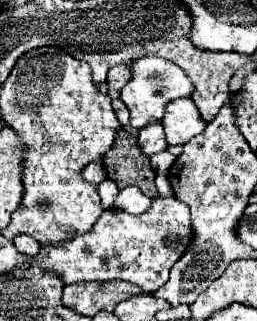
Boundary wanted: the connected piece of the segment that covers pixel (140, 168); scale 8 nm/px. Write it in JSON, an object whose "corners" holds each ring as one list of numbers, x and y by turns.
{"corners":[[124,129,116,131,114,145,104,155,104,169,120,189,136,185,148,197,158,195,154,185,156,171,150,167,148,157,142,155,142,149,138,147,138,137,130,135]]}

